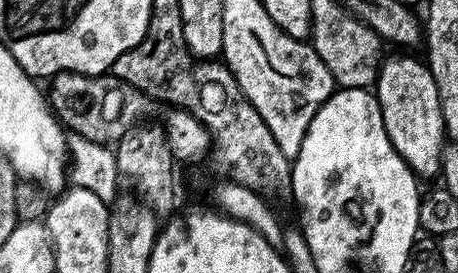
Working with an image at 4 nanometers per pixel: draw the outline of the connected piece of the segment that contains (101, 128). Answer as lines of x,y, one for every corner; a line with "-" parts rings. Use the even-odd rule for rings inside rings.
58,72
49,81
48,103
55,116
69,131
103,145
113,145
143,123
150,112
151,97
119,76
89,76
79,72

